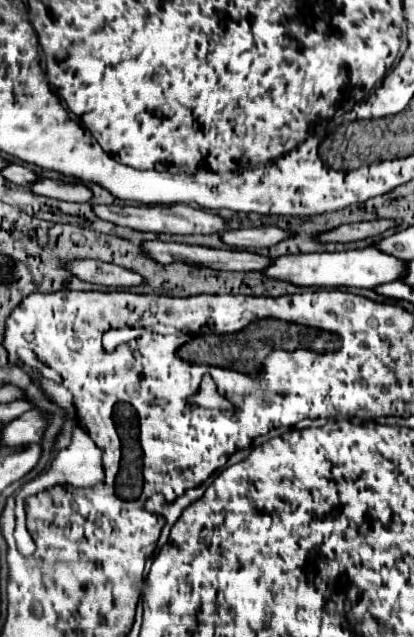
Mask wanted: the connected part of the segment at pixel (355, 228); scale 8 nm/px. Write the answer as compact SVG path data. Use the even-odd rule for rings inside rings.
M368 221L368 223L350 223L350 225L342 225L330 233L320 235L322 241L336 241L336 243L350 243L350 241L358 241L358 239L368 239L374 235L382 235L384 231L396 227L394 221Z

